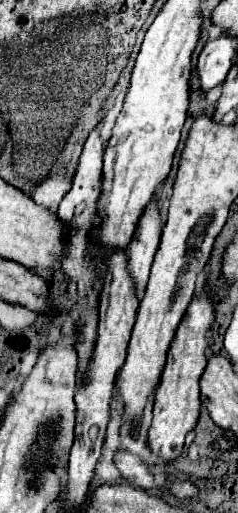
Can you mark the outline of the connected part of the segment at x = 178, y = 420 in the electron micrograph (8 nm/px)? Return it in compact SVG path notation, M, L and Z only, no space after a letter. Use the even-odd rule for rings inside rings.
M202 291L200 299L192 299L188 305L188 311L184 319L180 321L176 329L176 337L170 345L168 351L168 361L156 391L156 401L154 401L154 419L148 431L148 449L152 455L162 457L164 465L170 465L176 457L182 455L184 439L186 435L196 427L198 415L200 415L200 387L198 379L206 367L206 331L210 329L214 321L214 307L210 299L206 297L206 291Z

